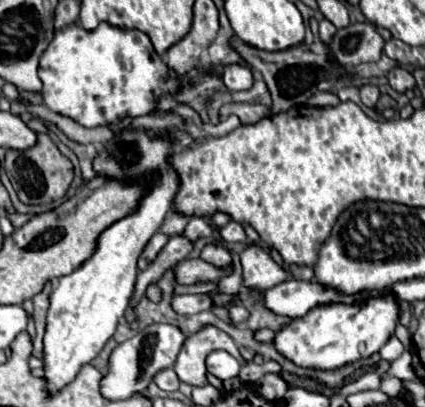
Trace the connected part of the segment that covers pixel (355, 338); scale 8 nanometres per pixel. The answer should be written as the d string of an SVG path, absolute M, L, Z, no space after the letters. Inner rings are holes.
M392 292L370 296L368 300L360 300L354 304L320 304L312 308L304 318L290 320L276 334L274 344L282 356L298 366L334 370L360 358L370 358L374 352L378 352L398 326L398 314L398 300L396 296L392 296Z

